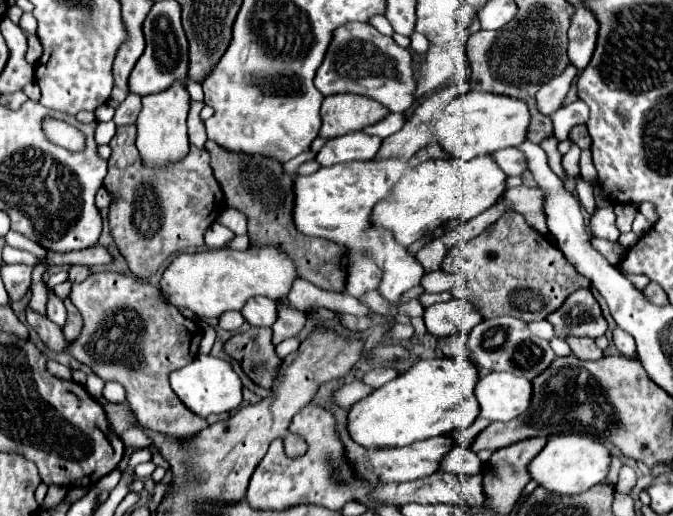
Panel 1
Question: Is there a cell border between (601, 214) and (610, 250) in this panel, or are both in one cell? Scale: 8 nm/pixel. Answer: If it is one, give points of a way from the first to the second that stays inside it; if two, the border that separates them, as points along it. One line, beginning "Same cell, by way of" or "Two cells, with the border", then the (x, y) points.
Two cells, with the border (591, 236), (600, 239), (605, 239), (608, 241), (618, 241)

